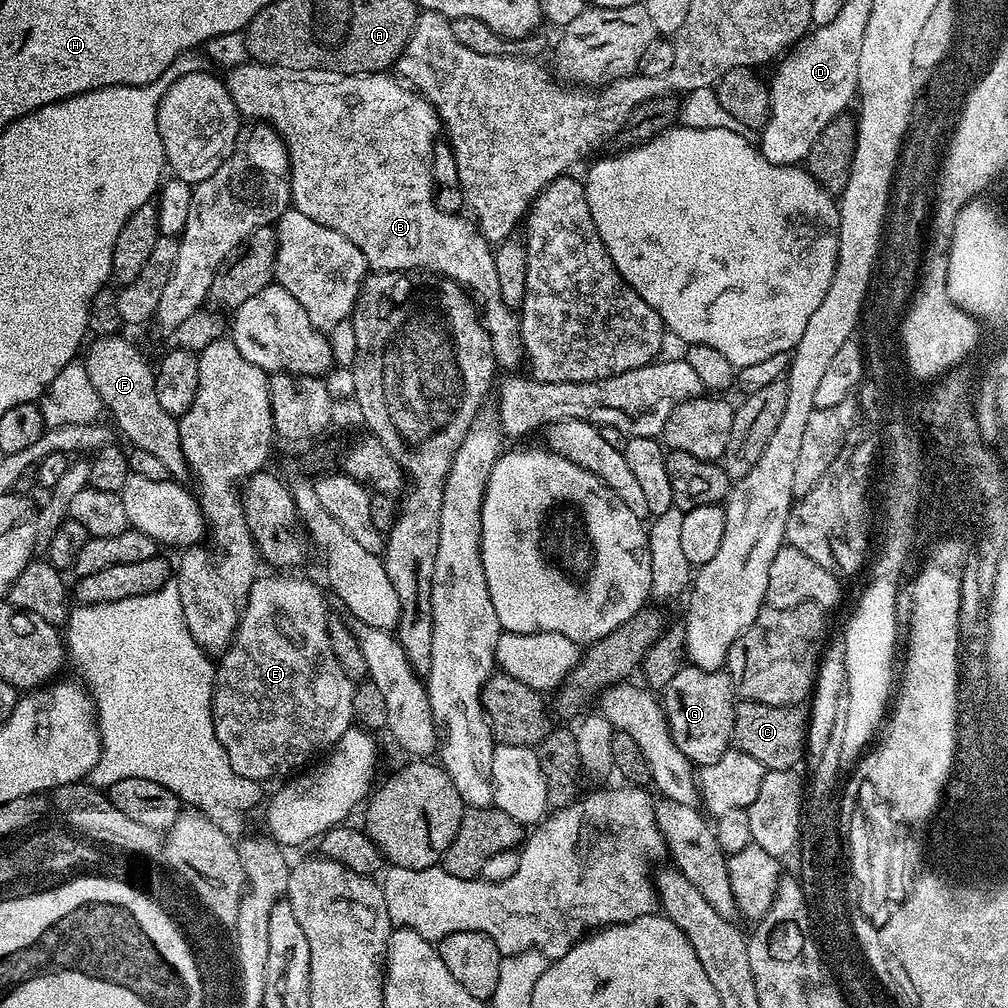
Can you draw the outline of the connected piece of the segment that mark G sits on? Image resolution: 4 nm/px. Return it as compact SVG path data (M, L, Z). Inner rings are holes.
M685 666L670 678L662 690L664 716L668 719L670 734L693 765L703 766L718 762L733 743L732 731L736 717L737 693L727 671L707 672L695 666Z

